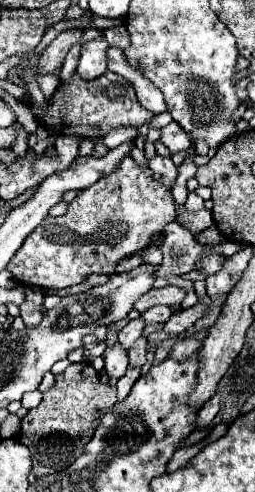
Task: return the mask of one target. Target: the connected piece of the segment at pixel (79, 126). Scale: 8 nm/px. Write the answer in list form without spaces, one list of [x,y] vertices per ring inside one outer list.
[[[105,71],[103,77],[97,77],[91,81],[79,79],[79,75],[75,73],[69,83],[61,83],[57,87],[55,95],[47,101],[47,105],[41,111],[33,109],[33,103],[29,99],[25,103],[33,113],[37,113],[41,123],[45,127],[51,127],[57,135],[75,135],[75,137],[89,137],[89,139],[99,139],[115,127],[139,129],[153,117],[151,111],[139,105],[133,85],[121,75],[115,75],[111,71]]]

